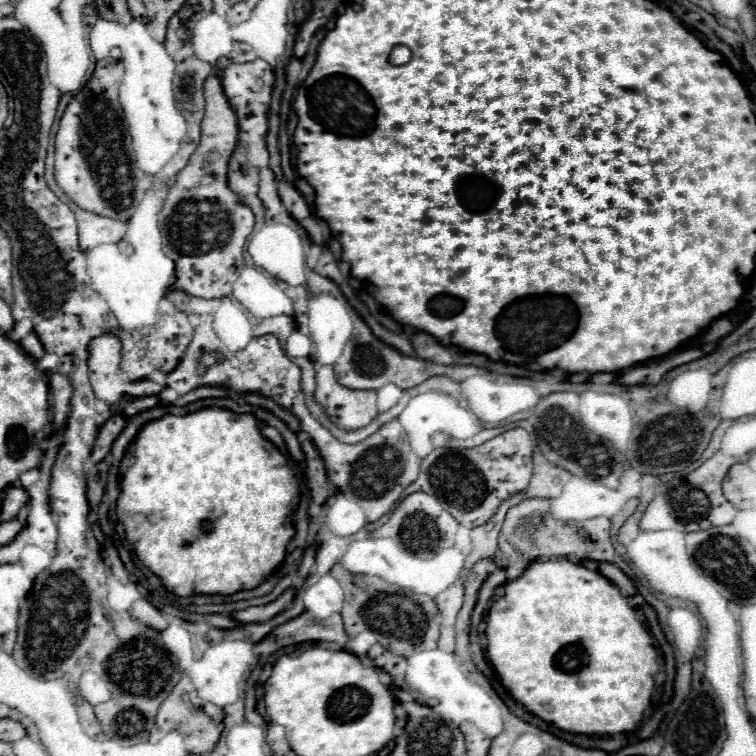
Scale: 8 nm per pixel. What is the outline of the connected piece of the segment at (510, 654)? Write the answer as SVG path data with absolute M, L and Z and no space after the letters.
M535 560L531 562L525 572L515 578L505 582L503 586L503 596L491 602L489 614L487 614L487 626L485 626L485 638L487 638L487 658L495 672L499 674L503 686L511 692L511 696L525 706L529 712L533 712L537 718L555 724L561 730L573 732L573 734L601 734L601 736L613 736L621 732L631 732L643 718L645 708L651 702L651 694L655 688L655 674L659 672L657 664L657 650L651 646L651 636L643 628L643 624L637 620L635 610L627 604L627 598L619 592L615 584L611 584L605 576L601 576L595 570L587 570L581 564L573 564L569 560Z

